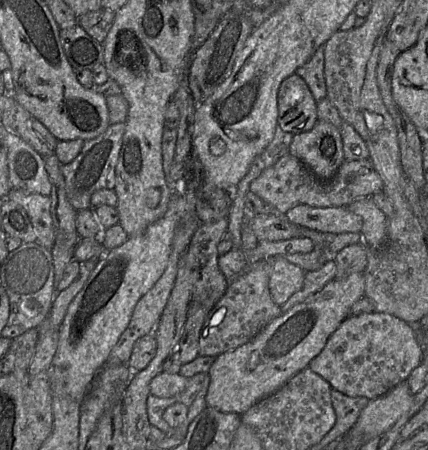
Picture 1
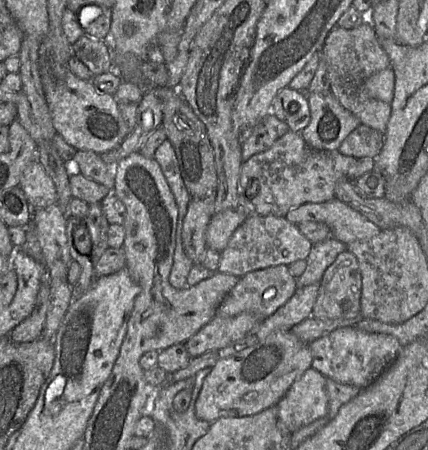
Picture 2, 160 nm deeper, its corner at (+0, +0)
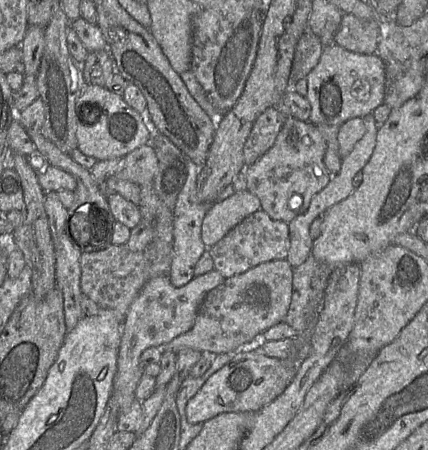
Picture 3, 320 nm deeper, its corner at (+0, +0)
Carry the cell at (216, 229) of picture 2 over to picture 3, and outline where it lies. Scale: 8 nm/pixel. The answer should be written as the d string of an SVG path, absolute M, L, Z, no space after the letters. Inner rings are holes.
M248 190L234 192L225 200L215 202L202 221L201 238L205 247L214 246L247 216L260 209L259 199Z

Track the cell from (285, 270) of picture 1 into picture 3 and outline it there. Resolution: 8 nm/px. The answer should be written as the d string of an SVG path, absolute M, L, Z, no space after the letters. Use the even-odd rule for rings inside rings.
M284 260L261 263L246 272L226 278L222 284L207 293L201 303L192 328L177 336L160 348L162 352L178 353L182 349L193 349L202 353L233 354L249 347L261 333L284 320L292 298L293 268Z

